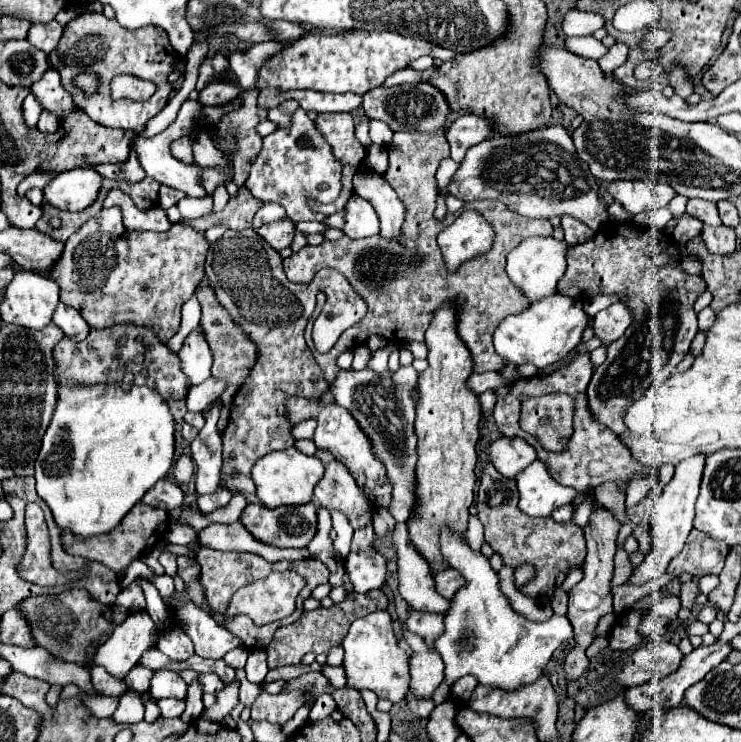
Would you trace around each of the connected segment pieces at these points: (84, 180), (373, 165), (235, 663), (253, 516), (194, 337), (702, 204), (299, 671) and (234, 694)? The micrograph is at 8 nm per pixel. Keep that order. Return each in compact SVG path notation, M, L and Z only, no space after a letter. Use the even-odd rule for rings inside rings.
M72 169L56 175L44 189L46 203L64 211L88 209L100 193L102 175L94 169Z
M370 145L366 149L366 167L372 169L374 173L384 173L388 169L388 153L380 145Z
M236 648L232 649L232 651L224 657L224 661L226 661L230 667L238 669L238 667L244 667L244 657L248 657L248 649Z
M260 503L248 505L240 517L240 523L258 539L276 547L306 547L316 533L316 507L314 503L288 505L280 509L268 509Z
M202 327L194 329L186 339L182 349L178 351L178 357L182 359L182 371L186 373L190 385L198 385L204 379L210 377L212 367L212 349L206 341L206 335Z
M688 199L688 205L686 205L686 211L694 217L698 217L700 221L704 223L710 223L710 225L720 225L720 217L718 217L718 209L716 209L716 203L710 203L710 201L704 201L704 199Z
M300 663L298 665L290 665L290 666L284 666L284 667L272 669L266 675L265 680L260 684L261 690L263 691L265 685L272 681L276 681L276 680L287 681L289 679L299 677L300 675L311 672L311 671L321 672L322 667L323 666L320 666L320 665L317 667L312 667L312 664L304 665Z
M236 681L220 691L216 696L216 705L210 707L210 709L204 709L202 717L208 717L208 719L220 723L226 715L230 715L230 711L232 711L239 702L239 687L240 682Z

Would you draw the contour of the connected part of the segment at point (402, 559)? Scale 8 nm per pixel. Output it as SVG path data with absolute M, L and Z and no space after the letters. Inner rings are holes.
M398 523L394 529L392 545L398 557L398 579L400 579L400 595L408 601L412 609L420 609L424 613L448 613L450 599L440 597L434 589L432 577L428 577L428 563L422 555L410 545L406 523Z

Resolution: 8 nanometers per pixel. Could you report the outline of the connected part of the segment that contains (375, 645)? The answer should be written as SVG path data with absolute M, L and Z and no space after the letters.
M376 611L366 617L356 619L350 625L350 631L344 639L344 669L346 669L346 685L352 689L370 689L380 699L390 699L398 703L408 693L408 657L398 647L396 635L392 631L392 621L388 611Z

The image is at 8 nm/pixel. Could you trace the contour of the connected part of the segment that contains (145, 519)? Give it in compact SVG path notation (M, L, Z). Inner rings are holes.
M138 503L114 531L110 531L106 535L96 535L96 537L90 537L90 539L78 539L78 537L74 537L70 533L62 533L62 541L66 545L66 553L98 561L98 563L110 567L112 571L120 573L134 559L138 559L142 555L142 551L146 549L148 539L152 535L154 537L164 537L166 533L168 533L168 513L164 509L148 509L148 505Z

